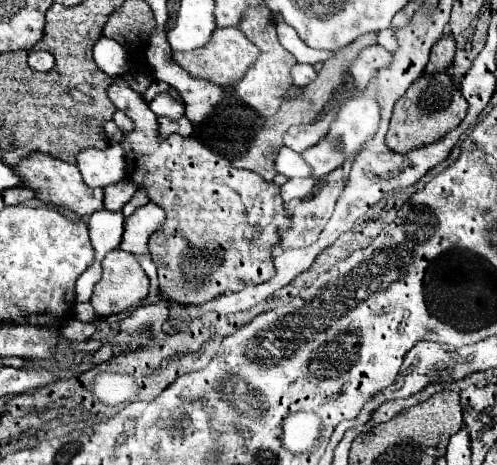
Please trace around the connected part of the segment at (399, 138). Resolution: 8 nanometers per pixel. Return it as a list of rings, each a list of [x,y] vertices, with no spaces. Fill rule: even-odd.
[[[438,72],[434,76],[420,76],[408,92],[402,96],[402,100],[396,102],[394,114],[390,120],[390,130],[386,136],[386,144],[390,150],[398,154],[406,154],[414,148],[422,148],[426,144],[438,142],[442,136],[458,128],[458,124],[464,120],[468,110],[466,100],[462,98],[460,90],[454,86],[454,82],[448,78],[446,72]]]

